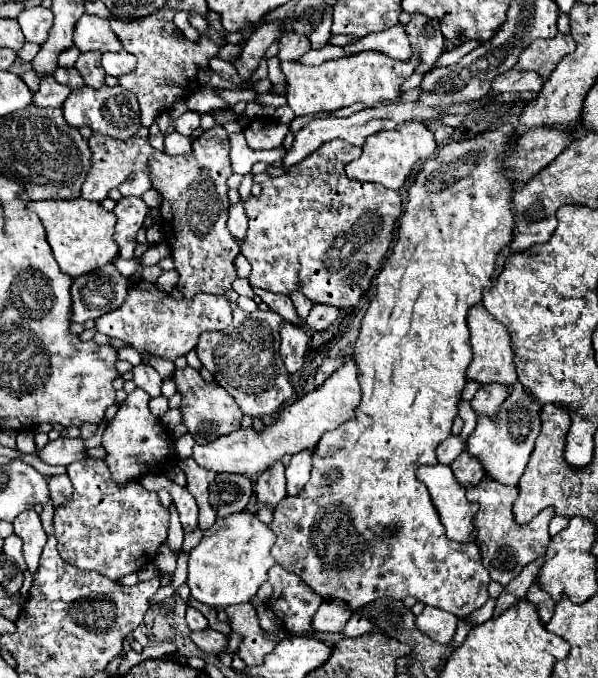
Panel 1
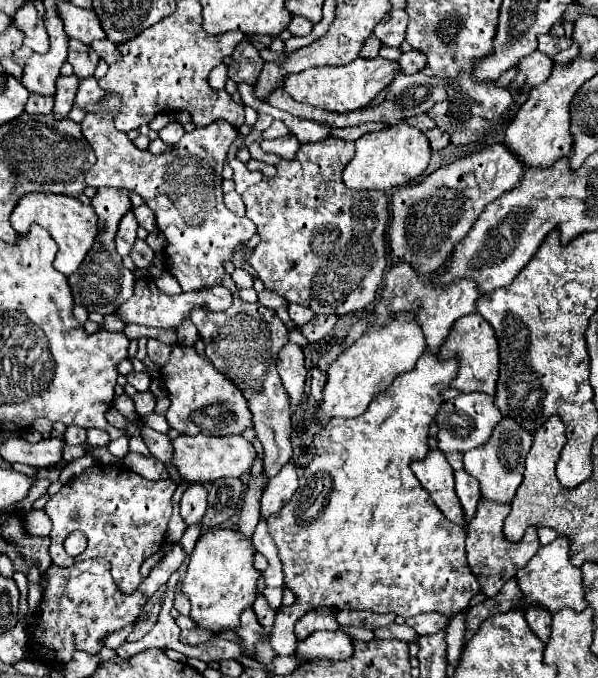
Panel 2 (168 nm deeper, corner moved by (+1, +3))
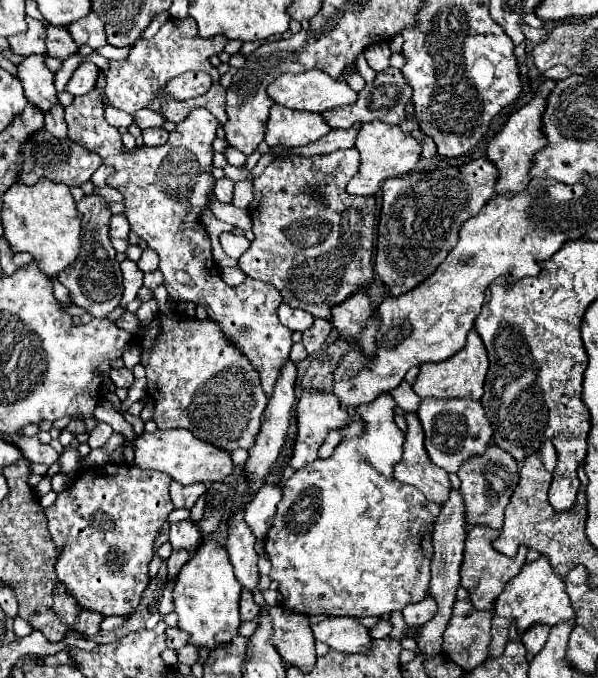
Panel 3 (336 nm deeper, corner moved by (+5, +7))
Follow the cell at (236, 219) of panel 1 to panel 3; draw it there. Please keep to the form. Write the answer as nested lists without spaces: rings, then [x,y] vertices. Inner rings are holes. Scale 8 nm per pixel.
[[[229,177],[215,179],[213,193],[217,195],[217,199],[219,199],[221,203],[231,203],[231,197],[233,197],[233,181],[231,181]]]

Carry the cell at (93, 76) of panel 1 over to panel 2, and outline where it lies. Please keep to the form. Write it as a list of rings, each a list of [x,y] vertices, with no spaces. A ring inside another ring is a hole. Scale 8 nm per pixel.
[[[71,39],[67,61],[73,65],[73,71],[79,79],[89,79],[89,77],[93,77],[93,71],[99,63],[99,55],[89,45]]]

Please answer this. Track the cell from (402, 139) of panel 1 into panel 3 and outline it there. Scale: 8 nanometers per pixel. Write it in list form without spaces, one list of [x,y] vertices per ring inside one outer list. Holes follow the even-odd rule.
[[[381,121],[365,123],[359,129],[355,149],[361,155],[361,163],[359,163],[357,175],[347,185],[347,193],[349,195],[363,195],[363,197],[375,195],[385,179],[401,177],[401,175],[409,173],[417,165],[419,155],[421,155],[421,145],[411,135],[403,133],[399,129],[399,125],[387,125]]]

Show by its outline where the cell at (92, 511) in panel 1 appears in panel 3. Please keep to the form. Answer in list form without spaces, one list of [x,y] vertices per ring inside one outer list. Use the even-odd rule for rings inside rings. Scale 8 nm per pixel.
[[[101,465],[81,471],[69,489],[57,495],[57,501],[45,509],[49,531],[57,547],[63,549],[57,561],[57,577],[81,607],[105,617],[129,617],[135,613],[141,593],[149,585],[149,563],[153,559],[153,539],[167,515],[173,511],[169,497],[169,475],[159,471],[141,471],[133,465]]]

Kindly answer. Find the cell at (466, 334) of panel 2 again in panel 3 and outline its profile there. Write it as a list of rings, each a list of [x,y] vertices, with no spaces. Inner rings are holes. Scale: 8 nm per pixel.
[[[471,331],[467,335],[467,345],[463,347],[463,351],[459,351],[451,359],[445,359],[439,363],[423,363],[415,383],[411,387],[419,395],[419,399],[435,397],[435,399],[473,399],[473,401],[479,401],[483,397],[483,383],[485,383],[487,367],[489,367],[489,361],[487,361],[485,345],[481,343],[481,337],[475,331]]]

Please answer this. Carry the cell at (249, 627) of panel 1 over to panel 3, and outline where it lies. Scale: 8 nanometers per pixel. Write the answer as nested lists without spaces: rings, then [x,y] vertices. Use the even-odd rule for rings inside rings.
[[[243,589],[241,591],[241,619],[243,621],[247,621],[247,619],[253,619],[253,617],[257,617],[259,615],[259,611],[261,611],[261,607],[253,601],[253,593],[249,591],[249,589]]]

